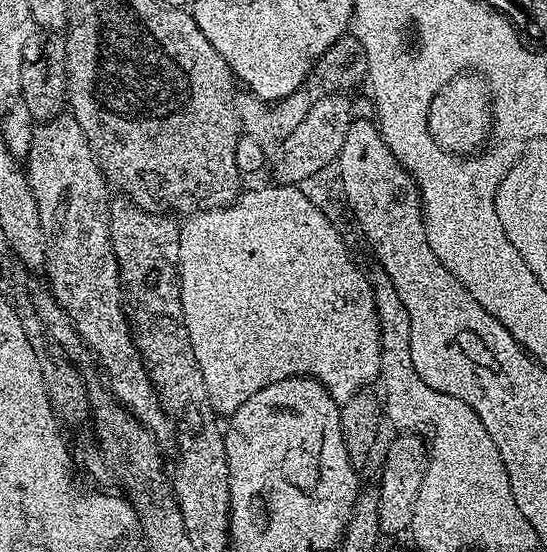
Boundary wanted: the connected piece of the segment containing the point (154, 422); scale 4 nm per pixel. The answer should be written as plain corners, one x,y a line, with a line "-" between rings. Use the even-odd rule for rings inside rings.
72,115
56,116
53,120
41,123
33,131
26,153
26,171
34,202
38,202
38,218
44,231
43,271
48,272
46,284
52,297
68,316
80,336
81,345
85,349
88,347
96,355
96,360
104,371
106,388
113,398
120,403
120,407
127,408
133,419
143,424
150,433
158,434
170,424
170,420
160,404
156,387
150,382
144,360
136,350
136,339
132,336
132,326
126,315
124,290
120,286
120,267
114,258
108,229
109,189
106,187
104,173
100,170
100,161
92,153
87,138
82,134
82,126
78,126

